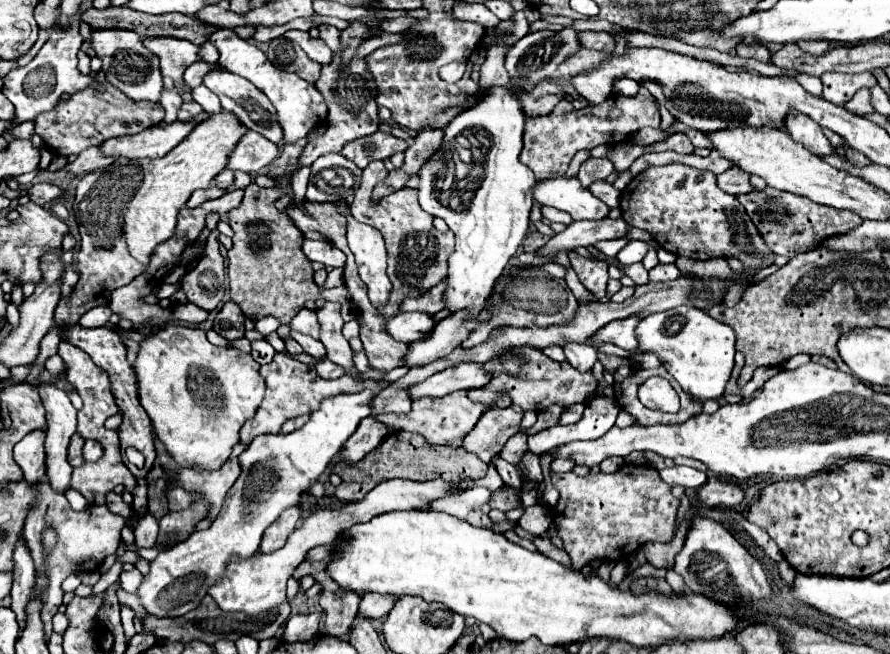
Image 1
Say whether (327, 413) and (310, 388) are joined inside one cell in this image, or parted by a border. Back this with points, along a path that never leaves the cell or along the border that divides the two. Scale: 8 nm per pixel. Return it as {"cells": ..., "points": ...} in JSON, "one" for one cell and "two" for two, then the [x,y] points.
{"cells":"two","points":[[309,416],[311,416],[313,411],[319,409],[320,402],[323,399],[359,390]]}

